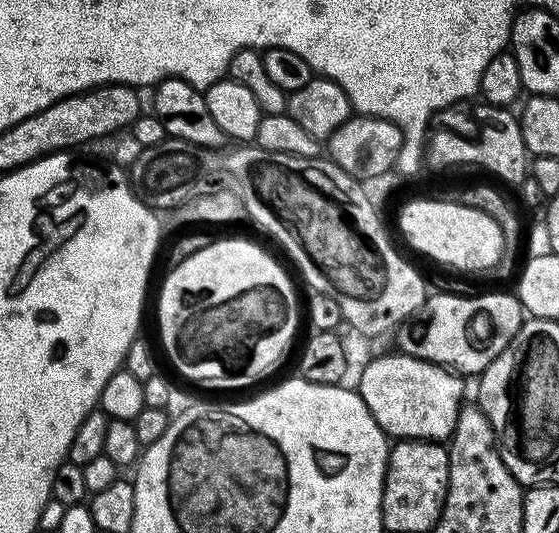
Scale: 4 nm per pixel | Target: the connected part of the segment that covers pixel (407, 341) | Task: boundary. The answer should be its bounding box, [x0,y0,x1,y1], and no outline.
[397,293,525,376]

